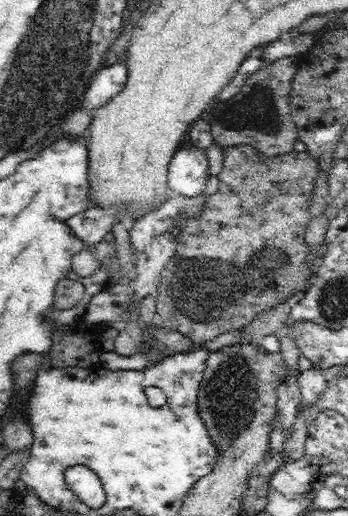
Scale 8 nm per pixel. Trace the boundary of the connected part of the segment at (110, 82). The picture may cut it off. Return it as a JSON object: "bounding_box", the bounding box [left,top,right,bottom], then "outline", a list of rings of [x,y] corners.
{"bounding_box":[82,63,127,111],"outline":[[[125,63],[103,66],[91,78],[82,106],[89,111],[98,109],[120,90],[123,90],[125,82],[127,82],[127,65]]]}

